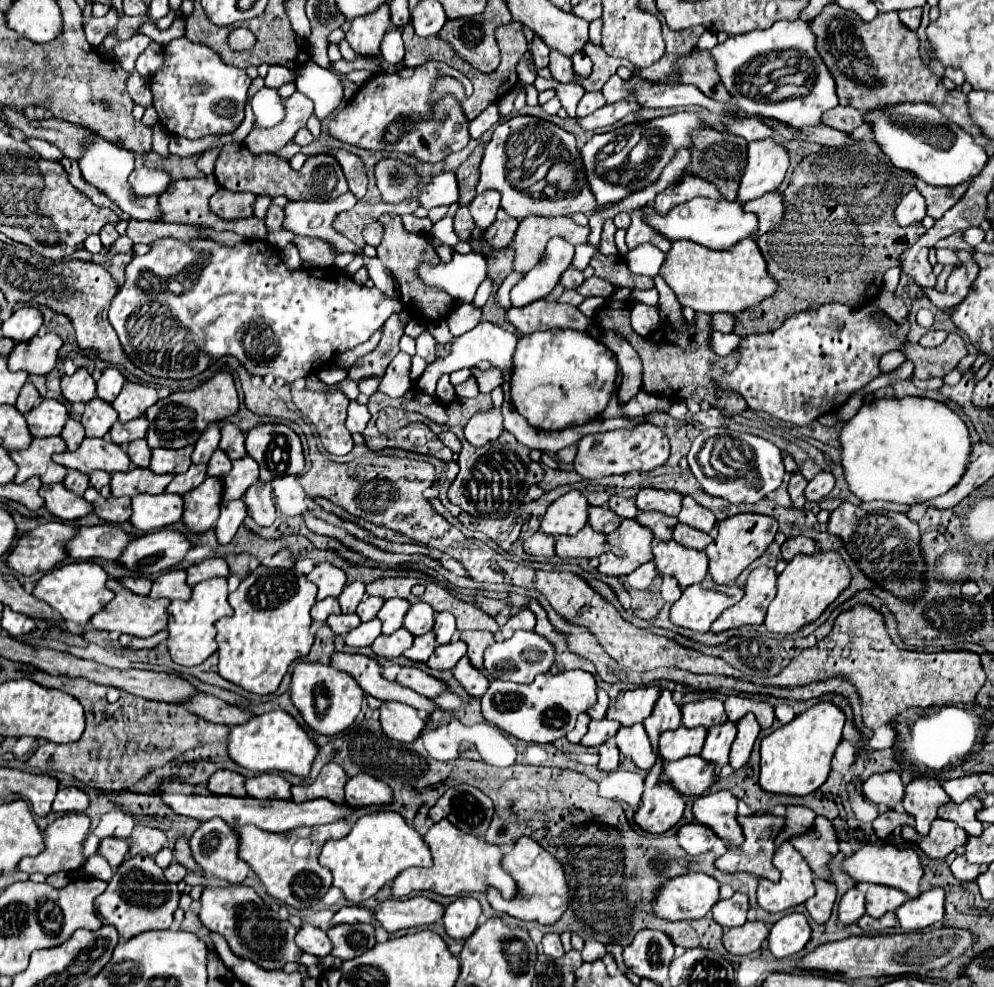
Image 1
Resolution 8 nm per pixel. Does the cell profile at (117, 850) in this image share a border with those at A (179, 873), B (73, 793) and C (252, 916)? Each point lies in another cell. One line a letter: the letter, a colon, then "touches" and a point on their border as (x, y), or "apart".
A: apart
B: apart
C: apart

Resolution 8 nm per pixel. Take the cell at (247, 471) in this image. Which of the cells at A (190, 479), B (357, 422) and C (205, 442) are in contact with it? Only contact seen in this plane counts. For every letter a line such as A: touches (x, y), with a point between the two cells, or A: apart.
A: apart
B: apart
C: apart

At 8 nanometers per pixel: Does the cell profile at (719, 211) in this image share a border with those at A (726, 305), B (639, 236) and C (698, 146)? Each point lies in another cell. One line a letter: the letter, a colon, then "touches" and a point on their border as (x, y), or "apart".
A: touches (710, 247)
B: touches (654, 229)
C: touches (728, 200)

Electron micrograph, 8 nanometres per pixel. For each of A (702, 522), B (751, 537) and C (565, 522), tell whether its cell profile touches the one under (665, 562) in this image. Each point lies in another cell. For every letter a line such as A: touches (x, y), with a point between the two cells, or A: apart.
A: apart
B: touches (707, 560)
C: apart

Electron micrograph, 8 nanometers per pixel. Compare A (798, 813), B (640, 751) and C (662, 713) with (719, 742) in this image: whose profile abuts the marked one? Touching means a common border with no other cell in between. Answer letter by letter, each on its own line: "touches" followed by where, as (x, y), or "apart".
A: apart
B: apart
C: apart

